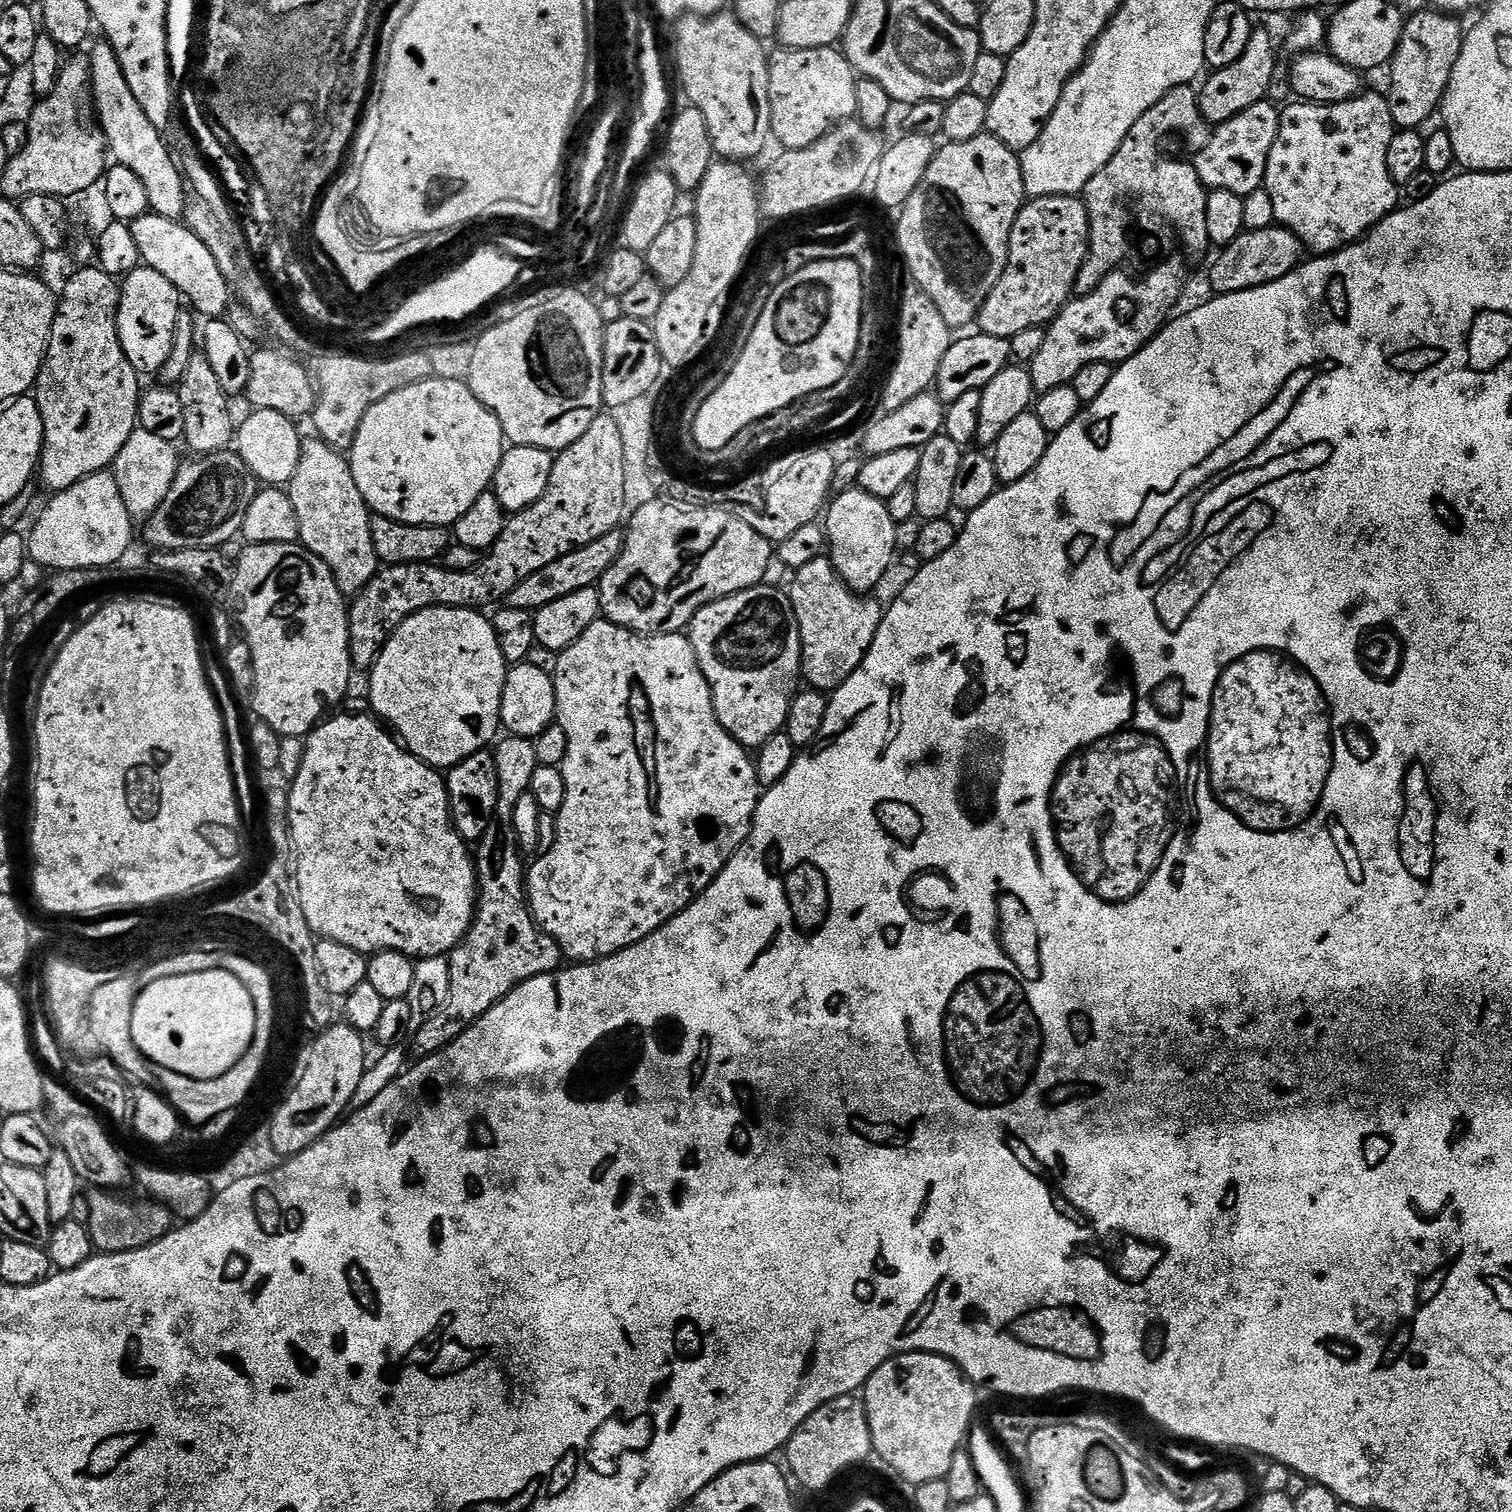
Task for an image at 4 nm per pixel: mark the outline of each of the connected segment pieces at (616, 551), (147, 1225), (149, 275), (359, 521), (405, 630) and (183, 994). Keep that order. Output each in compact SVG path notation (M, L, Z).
M620 530L608 532L602 538L581 548L575 548L570 554L550 562L550 566L542 566L542 570L530 574L530 578L522 578L522 582L518 582L514 590L510 590L506 597L507 607L535 613L536 609L542 606L550 606L550 602L558 602L558 598L566 598L566 594L596 588L606 570L610 570L610 566L614 566L616 559L624 553L624 537L625 533Z
M92 1190L87 1193L90 1202L90 1218L87 1225L90 1230L92 1247L97 1253L129 1252L150 1246L158 1242L174 1227L174 1213L166 1204L155 1198L127 1200L116 1196L112 1190Z
M141 266L123 277L116 325L126 358L141 373L159 373L166 358L170 358L176 326L182 316L180 302L182 303L182 295L179 289L158 270Z
M320 438L305 439L294 478L286 486L298 514L299 543L310 549L334 574L345 597L355 597L374 579L378 561L372 541L372 516L354 482L352 465L343 451Z
M427 608L416 612L410 618L406 618L406 622L399 624L384 644L380 655L376 657L376 663L370 669L372 681L368 684L368 696L372 699L373 709L371 708L371 711L381 721L390 725L391 731L402 741L403 747L419 758L422 763L437 770L449 770L456 764L462 763L464 759L470 758L475 752L485 751L497 739L496 731L501 731L502 728L500 707L502 706L502 690L508 677L508 669L509 665L504 659L502 650L498 646L498 638L492 629L492 621L487 615L484 617L484 614L470 608Z
M210 970L155 980L135 993L130 1004L132 1041L157 1069L174 1070L195 1080L226 1074L252 1045L256 1029L254 1002L234 974Z

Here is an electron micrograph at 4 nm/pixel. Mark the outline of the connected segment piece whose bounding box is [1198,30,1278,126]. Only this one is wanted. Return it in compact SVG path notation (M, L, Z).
M1260 30L1253 31L1242 58L1238 58L1238 62L1230 66L1215 69L1211 75L1205 82L1204 89L1201 87L1198 93L1202 116L1209 125L1215 126L1230 122L1230 118L1242 114L1242 110L1250 110L1250 106L1267 97L1272 81L1278 76L1276 48L1272 45L1271 34Z

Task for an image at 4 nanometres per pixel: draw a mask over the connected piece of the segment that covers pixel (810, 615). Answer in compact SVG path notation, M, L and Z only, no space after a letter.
M827 555L814 558L814 562L806 562L806 566L795 569L793 576L796 577L792 580L790 595L792 598L792 605L794 606L794 614L798 618L798 630L800 631L800 666L802 669L802 676L805 681L809 680L809 682L812 683L809 685L811 685L815 691L831 694L844 685L846 678L850 678L850 674L854 674L854 670L858 670L858 666L866 658L866 654L870 650L870 646L878 634L878 626L882 622L886 608L883 603L880 605L876 600L868 600L872 598L865 598L861 593L853 592L852 589L848 587L846 581L836 572L836 568L832 565L832 561Z

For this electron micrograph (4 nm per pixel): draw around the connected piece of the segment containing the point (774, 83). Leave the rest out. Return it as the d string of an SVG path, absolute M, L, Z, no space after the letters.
M835 47L831 48L798 48L795 50L780 50L777 56L771 57L768 65L768 93L770 94L770 118L772 119L772 136L781 145L784 150L791 150L793 148L808 148L814 142L821 140L828 132L833 131L836 125L843 124L856 116L856 99L854 98L854 90L856 89L856 81L858 79L857 73L854 71L852 63L848 61L848 57L844 55L843 51L837 50Z

